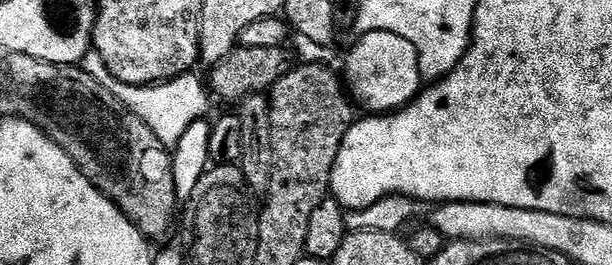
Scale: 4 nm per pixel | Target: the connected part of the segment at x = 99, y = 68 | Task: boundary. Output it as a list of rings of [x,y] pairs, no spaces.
[[[91,50],[80,65],[88,74],[92,74],[92,78],[96,78],[96,82],[100,82],[100,86],[104,86],[104,90],[108,90],[108,94],[112,94],[131,112],[135,112],[137,116],[154,131],[161,144],[173,146],[177,144],[179,138],[184,134],[184,130],[188,130],[188,126],[192,126],[192,122],[199,119],[198,103],[202,100],[202,88],[204,92],[204,80],[198,76],[194,76],[193,71],[177,76],[175,80],[163,83],[161,86],[143,86],[137,88],[131,84],[115,83],[109,70],[104,66],[104,62],[100,58],[98,52]]]

